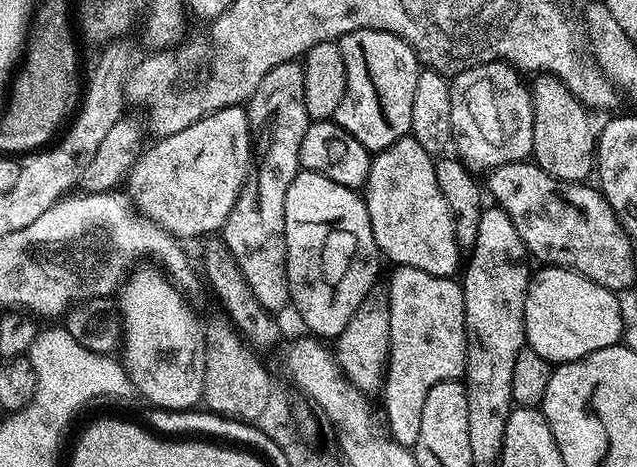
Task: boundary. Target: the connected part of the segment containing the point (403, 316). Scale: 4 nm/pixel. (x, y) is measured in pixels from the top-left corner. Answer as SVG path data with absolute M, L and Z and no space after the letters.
M399 266L393 272L388 285L390 357L381 383L381 413L399 445L412 448L416 436L420 436L420 419L428 391L444 380L461 379L466 373L464 296L453 277L432 276L411 266Z

